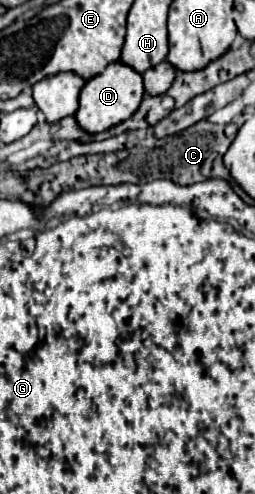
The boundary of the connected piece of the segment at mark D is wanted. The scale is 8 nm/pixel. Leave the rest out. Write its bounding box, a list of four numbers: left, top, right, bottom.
[76,63,144,133]

